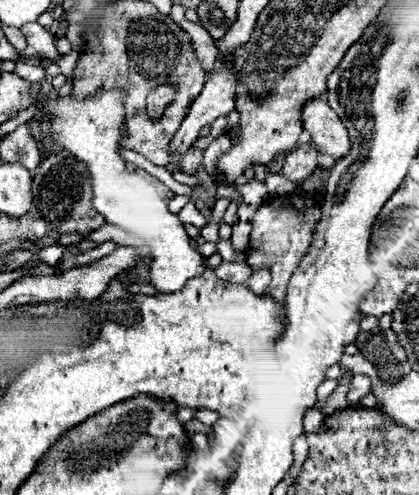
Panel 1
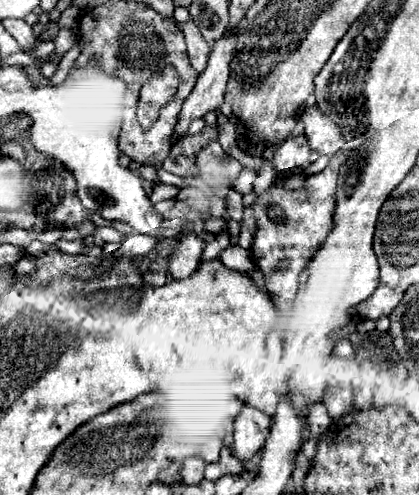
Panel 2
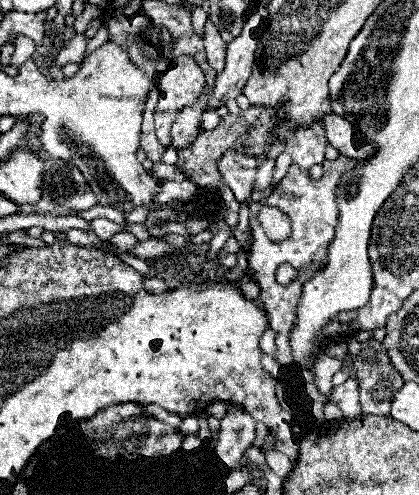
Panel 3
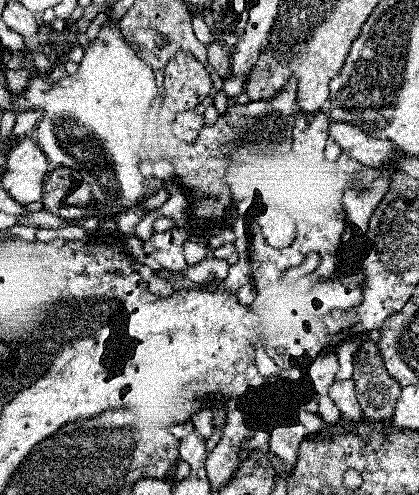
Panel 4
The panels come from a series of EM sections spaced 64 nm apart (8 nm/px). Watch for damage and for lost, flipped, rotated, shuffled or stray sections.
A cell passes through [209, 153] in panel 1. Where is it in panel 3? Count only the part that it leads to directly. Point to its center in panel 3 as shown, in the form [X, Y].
[239, 173]

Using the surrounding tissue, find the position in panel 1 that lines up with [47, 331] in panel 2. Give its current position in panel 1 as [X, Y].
[26, 342]

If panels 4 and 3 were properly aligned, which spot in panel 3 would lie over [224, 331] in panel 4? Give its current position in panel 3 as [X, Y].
[224, 331]

